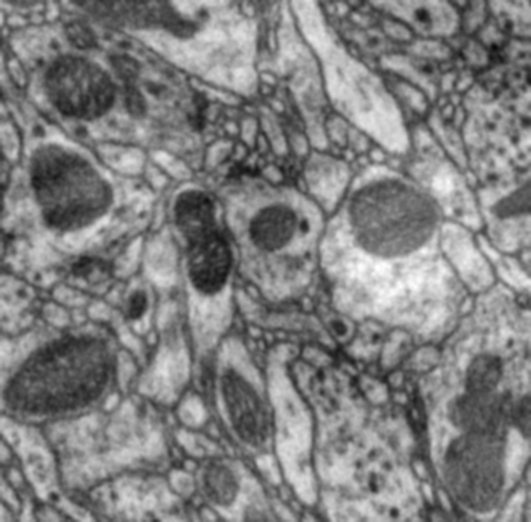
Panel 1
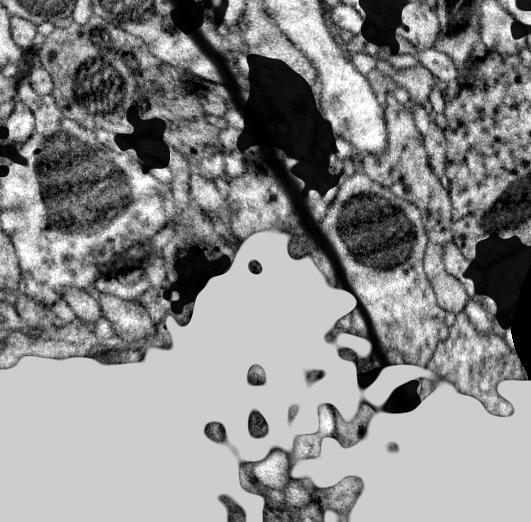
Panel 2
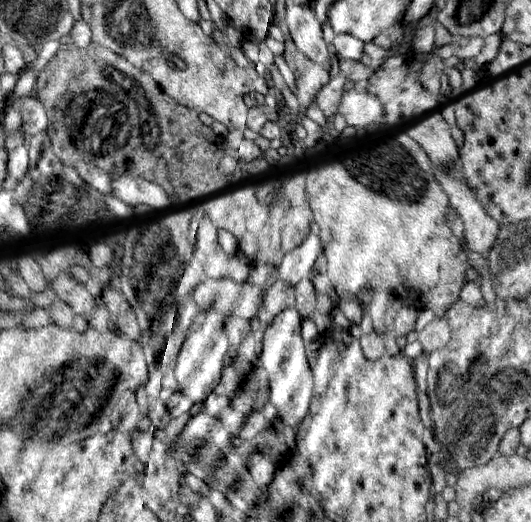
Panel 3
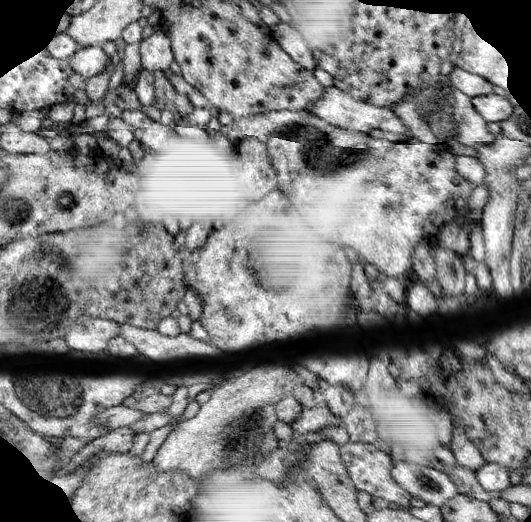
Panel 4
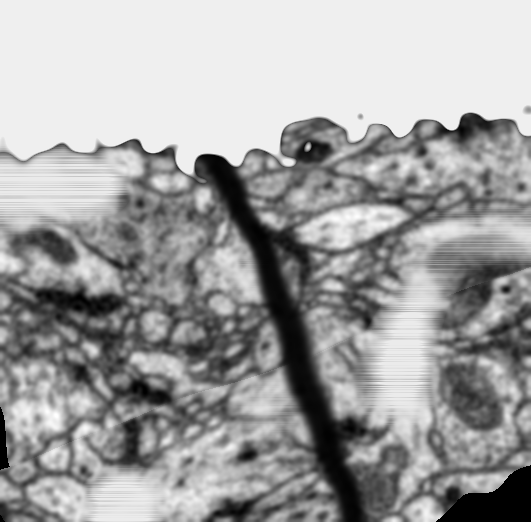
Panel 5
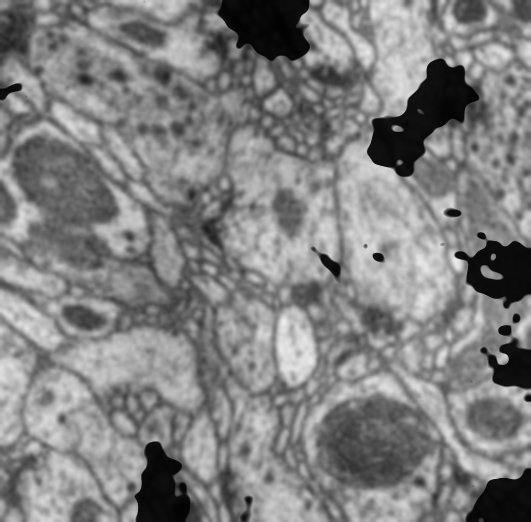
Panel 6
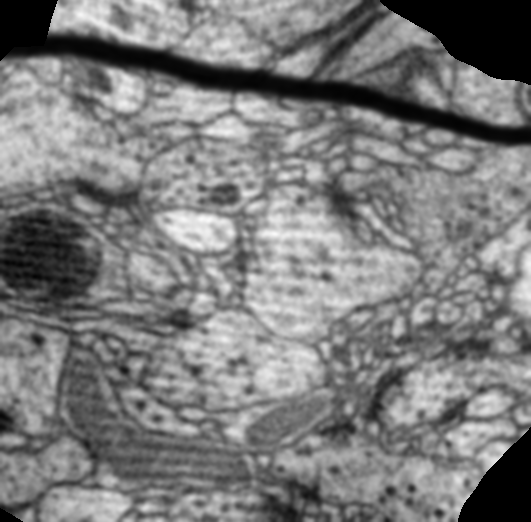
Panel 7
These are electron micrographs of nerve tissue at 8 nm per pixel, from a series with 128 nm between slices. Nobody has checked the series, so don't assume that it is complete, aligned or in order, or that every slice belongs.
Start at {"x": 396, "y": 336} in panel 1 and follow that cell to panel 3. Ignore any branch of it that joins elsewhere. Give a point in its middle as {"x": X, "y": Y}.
{"x": 374, "y": 346}

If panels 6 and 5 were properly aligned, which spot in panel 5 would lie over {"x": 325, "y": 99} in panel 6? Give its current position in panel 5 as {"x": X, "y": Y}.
{"x": 204, "y": 379}

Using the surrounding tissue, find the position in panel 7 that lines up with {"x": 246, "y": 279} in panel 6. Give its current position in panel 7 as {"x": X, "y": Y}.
{"x": 265, "y": 190}

